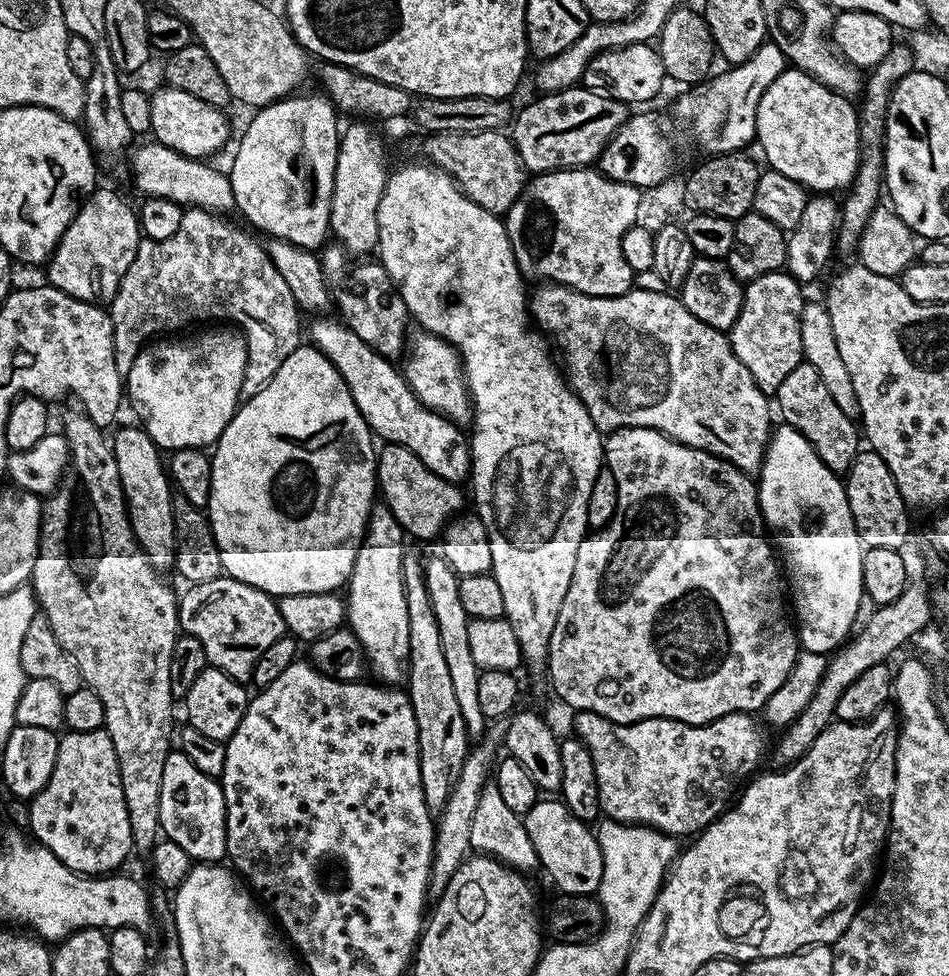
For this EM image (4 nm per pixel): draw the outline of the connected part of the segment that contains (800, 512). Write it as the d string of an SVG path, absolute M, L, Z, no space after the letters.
M781 423L773 431L764 455L764 465L758 473L760 513L764 515L764 526L770 533L773 545L779 549L778 556L794 609L794 624L798 629L800 647L805 652L835 653L849 639L853 631L852 623L860 612L860 600L865 599L862 586L865 547L856 532L844 485L845 481L829 470L826 462L818 458L814 446L810 446L810 442L806 442L798 430Z

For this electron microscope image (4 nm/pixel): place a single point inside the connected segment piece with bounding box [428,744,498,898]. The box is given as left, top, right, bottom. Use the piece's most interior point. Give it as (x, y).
(451, 848)

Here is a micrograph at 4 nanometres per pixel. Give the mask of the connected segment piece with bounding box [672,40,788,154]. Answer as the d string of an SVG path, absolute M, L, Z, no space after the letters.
M766 40L762 44L760 44L758 50L751 55L750 59L740 65L733 65L729 70L724 72L724 74L720 74L716 77L709 77L708 79L704 80L703 82L699 83L698 85L689 87L688 91L679 93L675 97L676 100L672 104L672 112L674 115L677 116L678 119L681 120L682 123L688 127L688 132L690 135L696 139L696 144L698 147L704 151L704 154L719 154L721 152L739 152L741 150L747 149L747 144L750 145L755 141L756 138L756 115L758 114L758 102L762 98L762 94L766 94L766 87L770 86L771 82L774 82L775 78L778 78L780 74L782 74L785 69L788 67L787 60L785 55L782 54L782 50L776 43L772 42L771 40Z

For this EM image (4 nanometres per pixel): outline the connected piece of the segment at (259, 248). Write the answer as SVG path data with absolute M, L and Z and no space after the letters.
M189 207L182 218L182 226L178 226L178 231L171 238L141 239L134 254L134 262L130 262L130 270L126 270L116 296L110 302L114 362L120 373L126 374L130 366L134 366L134 358L149 343L150 338L179 333L176 331L187 324L204 326L209 322L227 322L243 332L248 340L248 361L242 378L241 401L254 398L254 394L258 394L258 390L262 390L262 386L266 386L266 382L278 374L278 366L282 366L282 362L286 362L286 358L290 358L290 354L301 347L302 313L296 307L294 294L290 294L290 286L286 286L282 274L278 274L274 262L268 257L267 247L263 243L259 244L251 236L251 231L248 232L231 224L223 215L208 212L205 208Z

